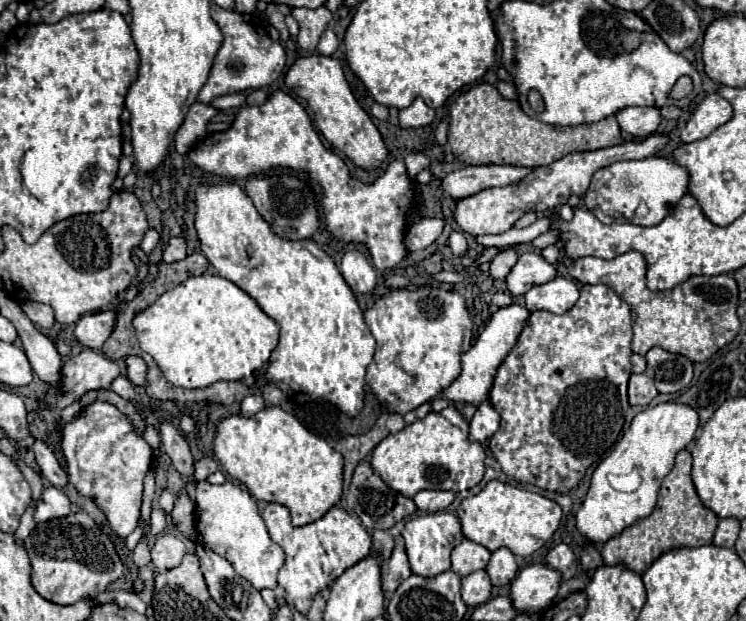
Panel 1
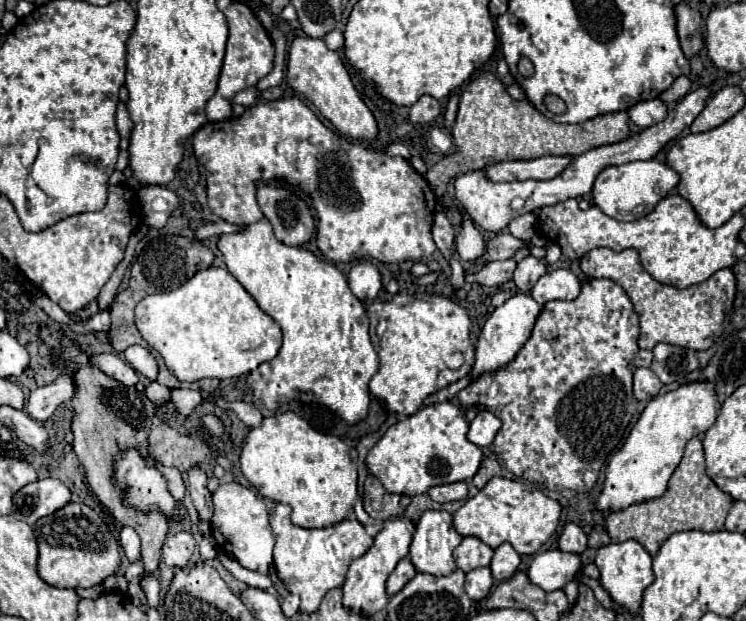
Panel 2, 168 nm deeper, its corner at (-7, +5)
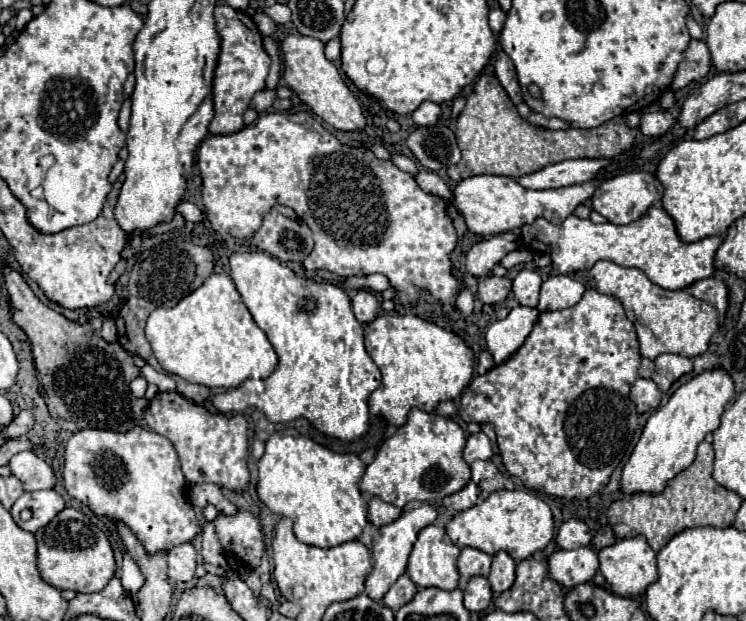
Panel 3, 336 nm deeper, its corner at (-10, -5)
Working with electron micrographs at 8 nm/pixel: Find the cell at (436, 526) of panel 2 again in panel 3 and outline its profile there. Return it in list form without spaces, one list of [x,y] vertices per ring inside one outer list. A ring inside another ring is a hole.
[[[430,524],[418,534],[418,540],[412,548],[412,554],[408,560],[408,576],[420,588],[434,586],[442,590],[454,590],[458,586],[458,568],[456,568],[458,556],[460,556],[460,548],[446,538],[446,530],[442,526]]]

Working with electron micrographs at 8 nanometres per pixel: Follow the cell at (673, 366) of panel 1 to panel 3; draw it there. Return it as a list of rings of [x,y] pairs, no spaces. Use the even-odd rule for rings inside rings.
[[[660,354],[654,362],[656,370],[652,374],[652,380],[658,384],[662,392],[668,392],[678,378],[692,372],[692,360],[678,354]]]

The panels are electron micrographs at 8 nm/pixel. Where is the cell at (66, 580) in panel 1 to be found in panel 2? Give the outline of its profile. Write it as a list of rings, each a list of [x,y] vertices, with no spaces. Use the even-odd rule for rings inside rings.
[[[69,502],[61,510],[53,512],[51,516],[45,516],[35,522],[33,526],[37,544],[39,544],[39,576],[57,588],[91,588],[95,584],[101,584],[105,578],[109,578],[117,566],[121,564],[119,546],[117,540],[107,530],[107,524],[85,504]]]

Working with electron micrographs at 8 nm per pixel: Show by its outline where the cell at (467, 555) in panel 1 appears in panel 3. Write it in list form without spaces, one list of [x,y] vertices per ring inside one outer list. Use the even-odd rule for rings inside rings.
[[[462,548],[462,554],[458,558],[458,570],[460,576],[470,580],[472,576],[488,576],[492,566],[492,556],[476,550],[476,548]]]

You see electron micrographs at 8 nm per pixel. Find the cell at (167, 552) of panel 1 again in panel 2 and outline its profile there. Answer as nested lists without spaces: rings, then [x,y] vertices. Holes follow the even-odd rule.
[[[189,532],[169,534],[163,544],[163,562],[171,568],[185,568],[193,556],[195,538]]]

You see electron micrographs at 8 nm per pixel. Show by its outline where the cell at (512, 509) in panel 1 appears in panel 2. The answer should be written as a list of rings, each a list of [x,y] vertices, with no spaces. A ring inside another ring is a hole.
[[[495,476],[453,514],[453,526],[461,536],[475,536],[491,548],[509,542],[519,554],[535,554],[557,530],[559,514],[559,502],[541,490],[531,490],[521,481]]]

